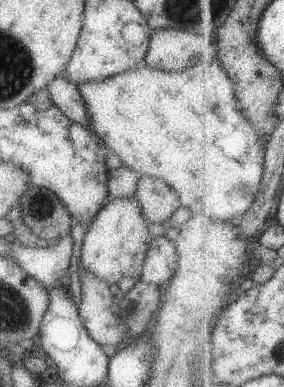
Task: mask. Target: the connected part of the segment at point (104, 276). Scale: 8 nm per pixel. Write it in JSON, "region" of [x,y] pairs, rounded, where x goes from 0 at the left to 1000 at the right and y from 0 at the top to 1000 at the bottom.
{"region":[[[475,499],[398,512],[320,571],[296,610],[282,682],[384,734],[451,716],[496,721],[525,623],[542,612],[521,594],[525,579]]]}

